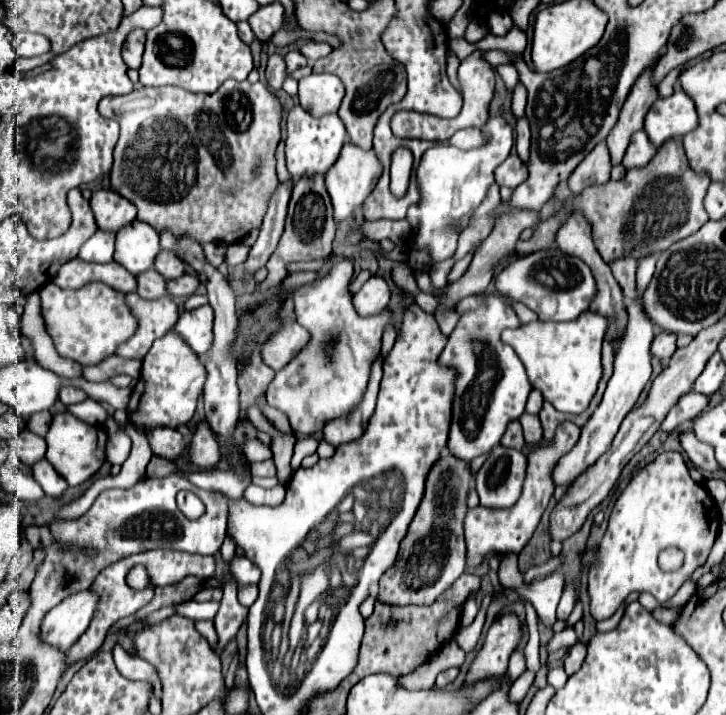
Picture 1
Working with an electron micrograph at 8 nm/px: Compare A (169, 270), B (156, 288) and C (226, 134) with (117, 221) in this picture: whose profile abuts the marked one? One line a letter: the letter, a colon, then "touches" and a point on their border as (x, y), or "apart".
A: apart
B: apart
C: touches (127, 199)

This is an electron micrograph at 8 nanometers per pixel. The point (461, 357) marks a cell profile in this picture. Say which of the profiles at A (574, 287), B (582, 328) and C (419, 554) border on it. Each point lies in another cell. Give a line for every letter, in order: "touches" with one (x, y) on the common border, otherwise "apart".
A: touches (502, 297)
B: touches (516, 353)
C: touches (458, 458)

